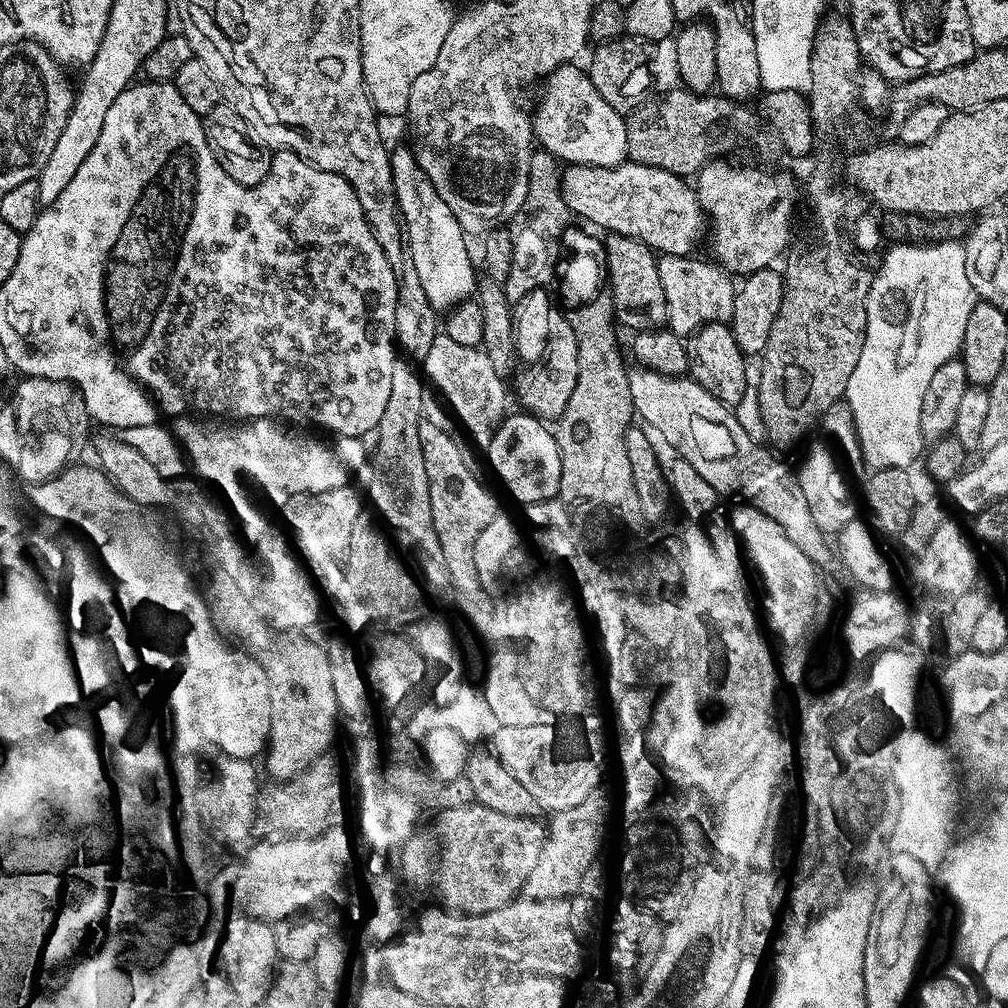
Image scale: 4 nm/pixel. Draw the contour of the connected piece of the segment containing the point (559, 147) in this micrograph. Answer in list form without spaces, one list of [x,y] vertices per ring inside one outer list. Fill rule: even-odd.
[[[570,62],[560,67],[562,76],[556,82],[546,82],[542,91],[546,100],[538,100],[542,110],[534,110],[538,117],[538,130],[534,133],[538,142],[550,142],[551,156],[565,165],[581,164],[582,166],[598,166],[599,168],[617,168],[629,159],[627,148],[627,126],[625,117],[614,110],[590,86],[590,82],[578,82],[574,70],[570,70]],[[604,148],[620,148],[620,156],[604,156]]]

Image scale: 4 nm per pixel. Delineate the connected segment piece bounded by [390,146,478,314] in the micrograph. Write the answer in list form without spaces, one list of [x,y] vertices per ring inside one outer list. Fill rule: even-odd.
[[[393,147],[390,159],[396,206],[406,233],[407,259],[414,270],[418,270],[418,282],[422,282],[422,290],[426,290],[430,306],[437,313],[447,313],[477,291],[478,275],[472,269],[472,256],[468,253],[467,242],[464,241],[466,233],[458,218],[454,218],[450,208],[438,196],[434,183],[420,169],[411,147]]]

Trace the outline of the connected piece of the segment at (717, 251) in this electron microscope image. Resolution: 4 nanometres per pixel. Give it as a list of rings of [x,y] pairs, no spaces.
[[[709,159],[694,180],[696,196],[710,221],[710,244],[715,263],[729,273],[749,274],[767,269],[772,259],[788,244],[792,232],[792,211],[796,208],[796,184],[788,176],[771,176],[756,168],[735,168],[727,159]]]

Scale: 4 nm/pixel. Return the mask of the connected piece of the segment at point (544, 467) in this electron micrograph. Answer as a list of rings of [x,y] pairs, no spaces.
[[[531,414],[519,415],[509,415],[500,421],[499,428],[492,435],[492,441],[486,445],[488,464],[492,467],[493,474],[500,479],[501,486],[514,499],[520,500],[521,505],[557,499],[562,482],[562,458],[556,437],[549,434],[549,425],[537,417]]]

